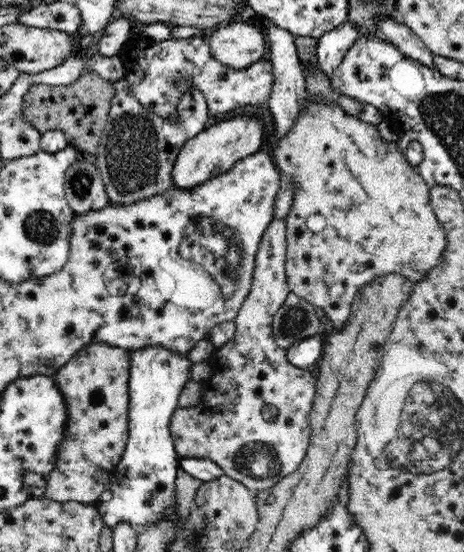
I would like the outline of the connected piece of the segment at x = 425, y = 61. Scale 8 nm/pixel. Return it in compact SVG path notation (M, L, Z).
M381 18L376 24L376 29L380 35L390 41L392 45L404 55L418 60L422 65L434 69L432 62L433 53L426 47L426 44L399 19Z

